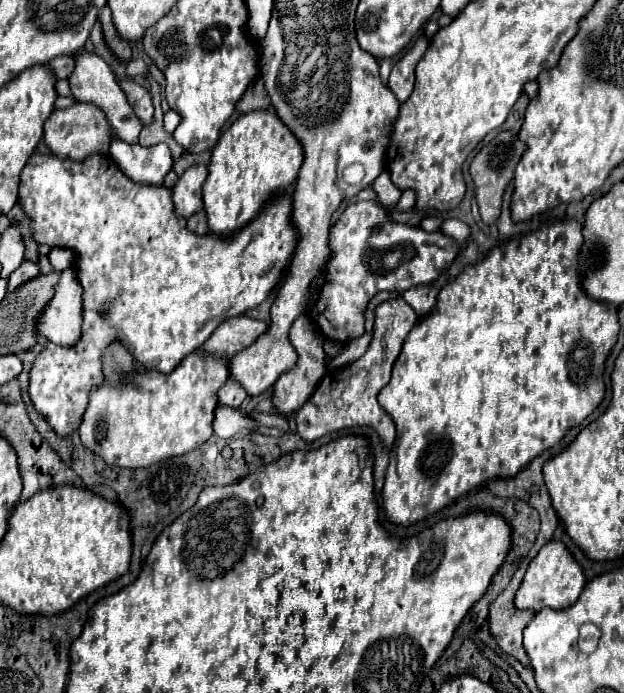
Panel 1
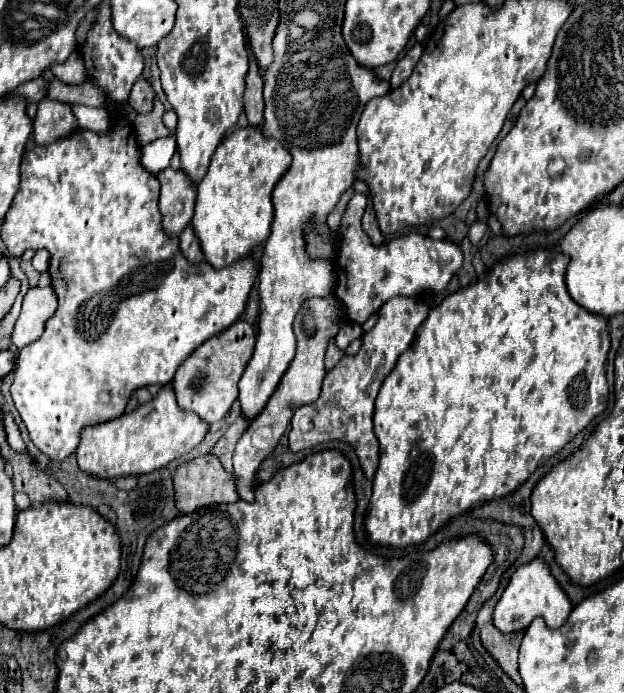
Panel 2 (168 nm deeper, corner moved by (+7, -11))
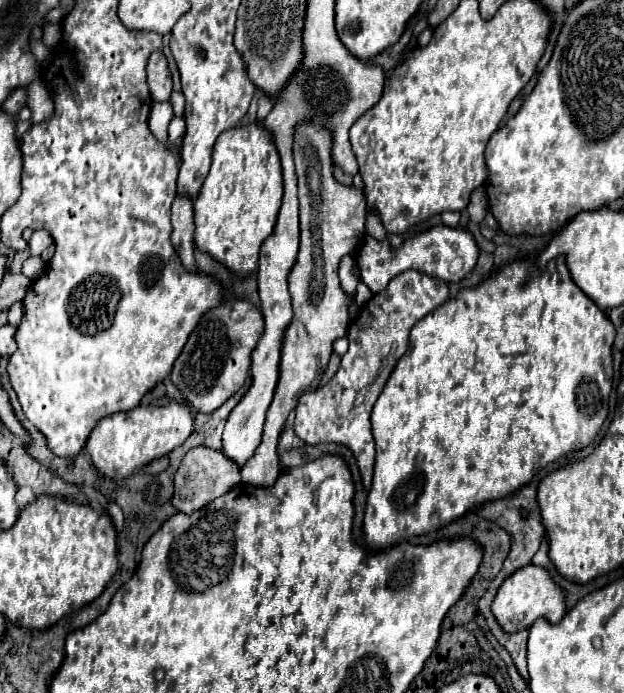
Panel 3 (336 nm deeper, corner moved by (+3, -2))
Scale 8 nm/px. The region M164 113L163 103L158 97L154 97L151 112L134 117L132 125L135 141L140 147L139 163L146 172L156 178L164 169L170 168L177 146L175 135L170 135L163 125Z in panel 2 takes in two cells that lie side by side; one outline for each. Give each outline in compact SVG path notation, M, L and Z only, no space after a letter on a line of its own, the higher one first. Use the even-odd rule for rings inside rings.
M154 97L151 112L134 117L132 128L135 133L135 141L137 141L139 147L170 135L169 130L162 122L164 113L163 103L158 97Z
M169 135L140 147L139 163L141 166L158 178L164 169L170 168L170 162L176 153L175 135Z

